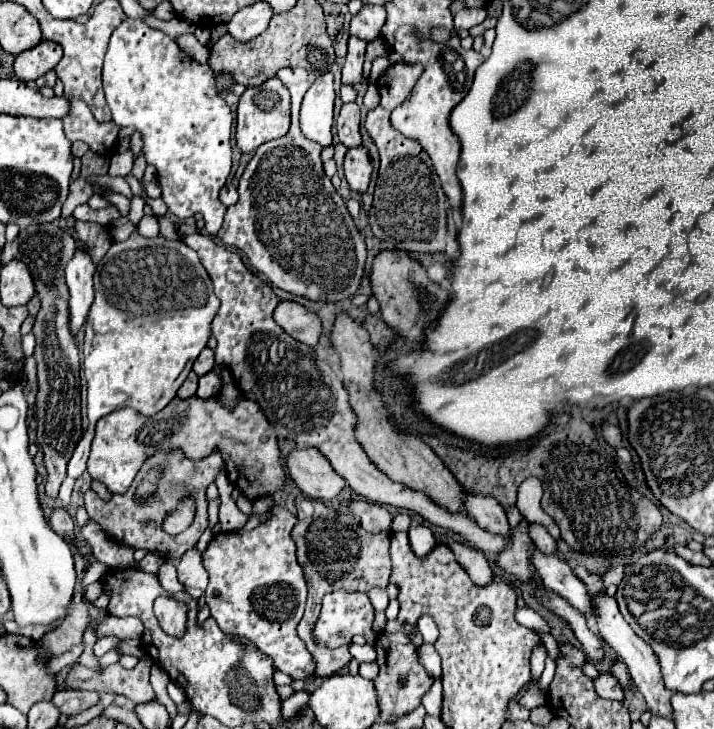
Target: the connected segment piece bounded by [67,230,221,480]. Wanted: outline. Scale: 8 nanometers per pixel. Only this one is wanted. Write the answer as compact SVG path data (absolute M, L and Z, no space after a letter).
M137 230L125 242L111 244L103 260L97 264L93 280L95 300L87 316L83 344L83 370L89 386L89 426L85 430L83 440L77 444L77 450L67 468L67 476L75 480L85 472L93 426L101 416L119 408L127 408L127 400L129 406L139 414L153 416L177 396L179 386L189 374L183 370L193 364L201 350L207 346L207 340L211 336L211 322L221 304L213 292L213 282L203 264L199 262L195 250L191 250L179 240L165 240L163 236L151 240L143 238L137 234Z

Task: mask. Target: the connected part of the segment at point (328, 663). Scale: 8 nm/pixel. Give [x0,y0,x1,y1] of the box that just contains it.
[291,496,391,678]

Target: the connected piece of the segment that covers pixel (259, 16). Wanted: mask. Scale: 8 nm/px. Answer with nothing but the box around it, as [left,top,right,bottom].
[227,2,273,42]

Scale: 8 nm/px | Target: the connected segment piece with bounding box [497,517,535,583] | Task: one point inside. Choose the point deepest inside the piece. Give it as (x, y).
(516, 561)

